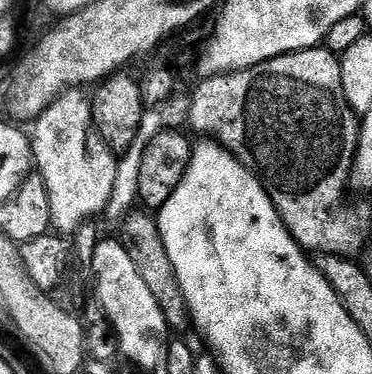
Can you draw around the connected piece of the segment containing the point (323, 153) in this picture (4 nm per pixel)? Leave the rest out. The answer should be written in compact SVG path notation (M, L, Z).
M328 48L300 50L246 70L215 74L201 81L205 82L198 84L189 102L190 128L198 130L201 136L216 140L257 175L283 224L294 238L300 240L319 216L325 185L345 158L346 111L342 102L340 57Z

